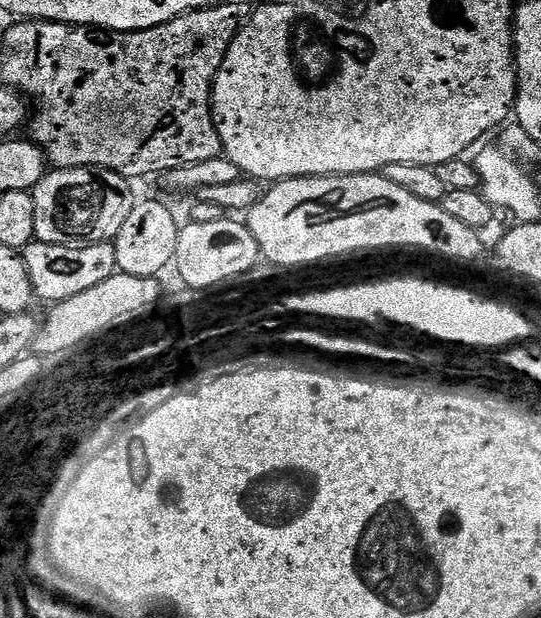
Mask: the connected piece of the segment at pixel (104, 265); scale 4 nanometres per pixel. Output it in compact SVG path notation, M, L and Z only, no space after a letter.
M34 242L23 249L27 274L31 274L33 295L38 301L60 302L99 286L99 282L111 278L118 272L115 262L115 246L111 242L103 244L42 244Z

